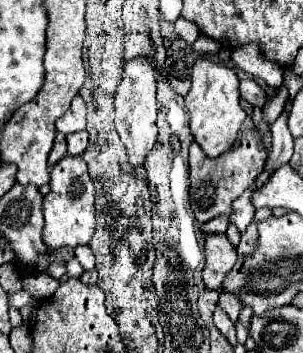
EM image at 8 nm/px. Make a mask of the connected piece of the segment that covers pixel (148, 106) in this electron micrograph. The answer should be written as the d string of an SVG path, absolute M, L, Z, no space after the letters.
M134 58L126 62L124 74L122 74L122 84L118 86L116 98L116 120L114 126L120 134L120 140L124 142L128 150L128 164L132 168L140 168L146 154L154 148L156 142L156 80L154 80L154 68L150 60L146 58Z

